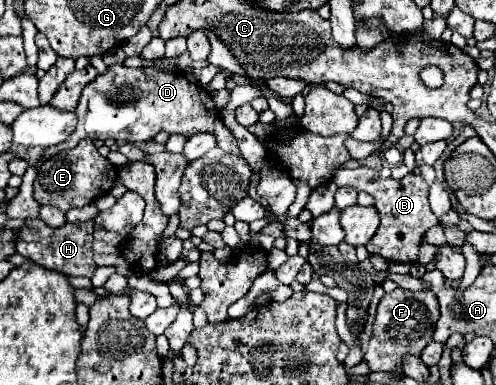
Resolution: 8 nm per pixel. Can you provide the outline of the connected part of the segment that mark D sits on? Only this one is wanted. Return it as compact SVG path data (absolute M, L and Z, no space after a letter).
M113 64L107 68L107 72L99 74L91 84L87 84L83 88L79 106L75 110L79 122L75 132L63 142L57 144L55 148L47 148L45 150L45 158L53 156L61 150L71 150L77 146L79 140L83 138L91 138L91 140L107 140L113 138L117 142L149 142L153 140L153 136L161 130L169 132L169 134L181 134L181 136L193 136L199 132L211 132L217 140L217 146L223 148L225 152L233 152L239 154L239 144L235 140L235 136L231 134L231 130L223 124L219 110L215 106L215 102L211 100L211 96L197 84L189 82L187 76L183 72L171 72L171 70L161 70L157 66L147 66L147 68L129 68L125 64Z

